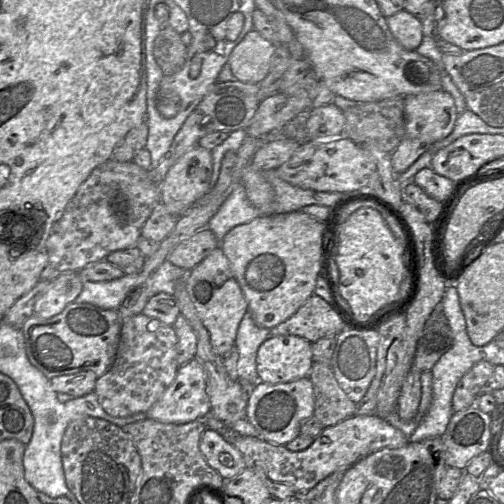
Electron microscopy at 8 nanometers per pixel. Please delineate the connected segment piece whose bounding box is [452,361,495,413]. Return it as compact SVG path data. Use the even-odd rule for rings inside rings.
M487 361L476 363L458 382L453 398L453 413L476 406L478 397L486 390L495 366Z

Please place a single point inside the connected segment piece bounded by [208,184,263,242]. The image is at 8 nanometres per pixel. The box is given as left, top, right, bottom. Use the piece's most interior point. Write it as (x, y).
(237, 209)

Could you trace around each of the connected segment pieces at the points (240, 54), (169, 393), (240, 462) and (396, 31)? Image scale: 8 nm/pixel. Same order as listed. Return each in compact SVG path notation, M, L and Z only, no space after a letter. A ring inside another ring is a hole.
M252 29L231 51L228 65L236 80L257 84L269 74L274 51L275 45Z
M196 357L179 367L174 381L146 414L148 419L173 424L212 415L205 370Z
M207 428L200 440L200 450L208 464L215 469L225 480L231 480L245 470L249 462L246 457L218 431Z
M406 10L399 11L386 19L388 28L396 41L406 50L416 50L424 37L422 21Z

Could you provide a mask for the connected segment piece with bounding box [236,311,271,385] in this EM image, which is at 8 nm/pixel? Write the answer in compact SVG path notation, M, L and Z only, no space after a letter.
M247 311L238 328L236 347L239 351L238 376L240 382L255 385L259 382L256 368L257 352L270 336L270 329L255 324Z

